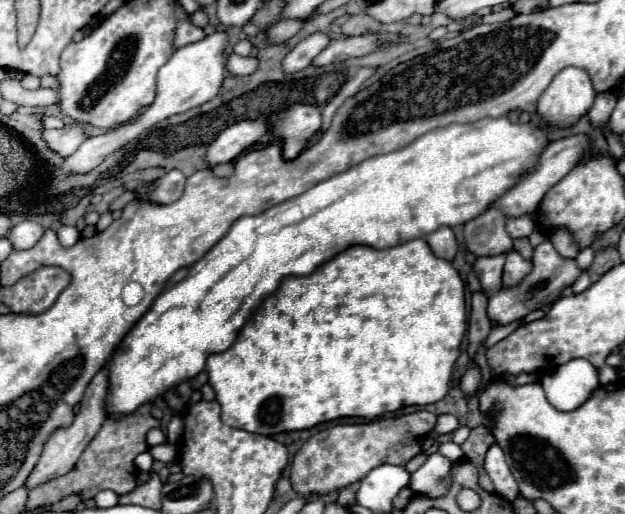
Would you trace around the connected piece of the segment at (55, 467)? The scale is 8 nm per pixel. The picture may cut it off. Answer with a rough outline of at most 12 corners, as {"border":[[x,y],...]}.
{"border":[[107,369],[91,379],[67,429],[45,443],[31,491],[71,471],[105,421]]}

